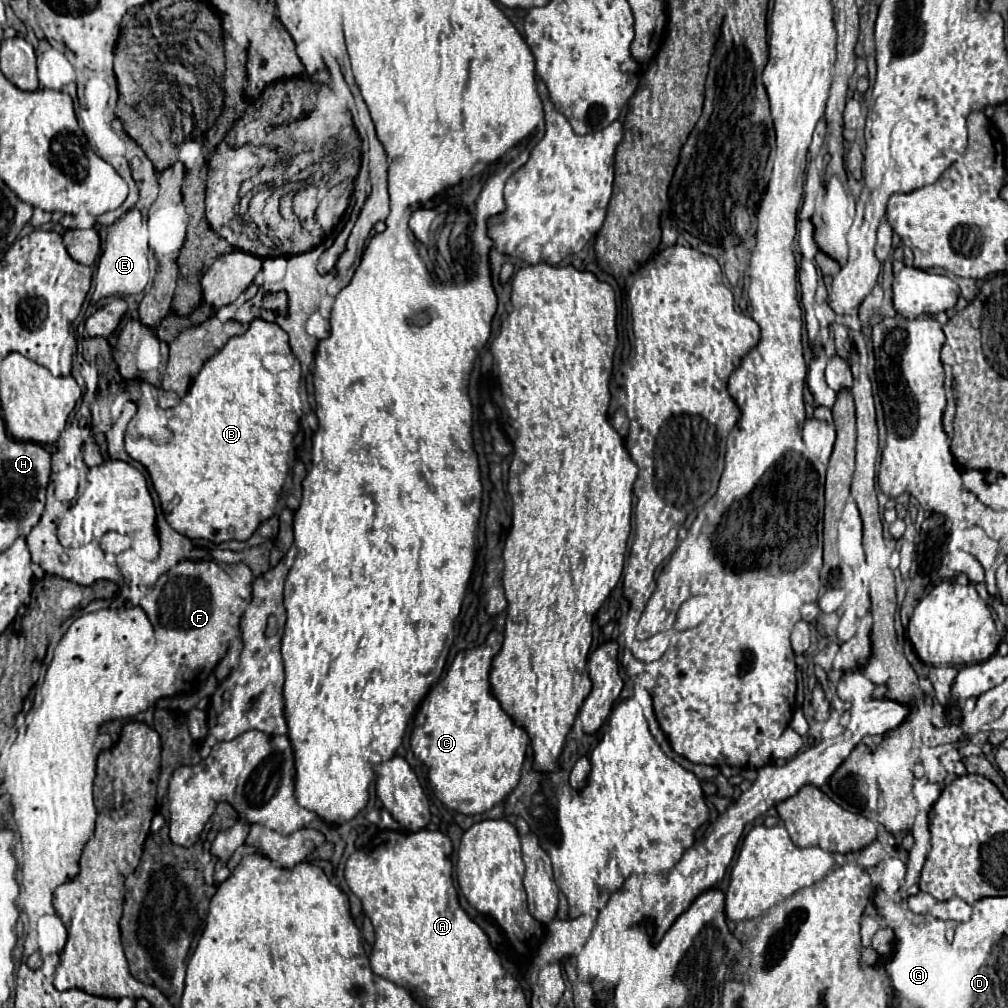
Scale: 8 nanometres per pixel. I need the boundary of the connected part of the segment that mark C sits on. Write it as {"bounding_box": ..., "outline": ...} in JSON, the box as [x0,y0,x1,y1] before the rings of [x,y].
{"bounding_box":[409,644,529,814],"outline":[[[491,644],[459,652],[451,662],[445,678],[423,700],[421,710],[415,716],[417,726],[409,740],[413,754],[429,770],[429,786],[435,792],[435,796],[445,806],[461,814],[481,814],[491,806],[499,804],[501,800],[505,800],[517,786],[523,762],[527,758],[527,748],[529,748],[527,732],[521,726],[517,726],[509,714],[503,712],[489,684],[491,662],[495,654],[497,648]]]}

